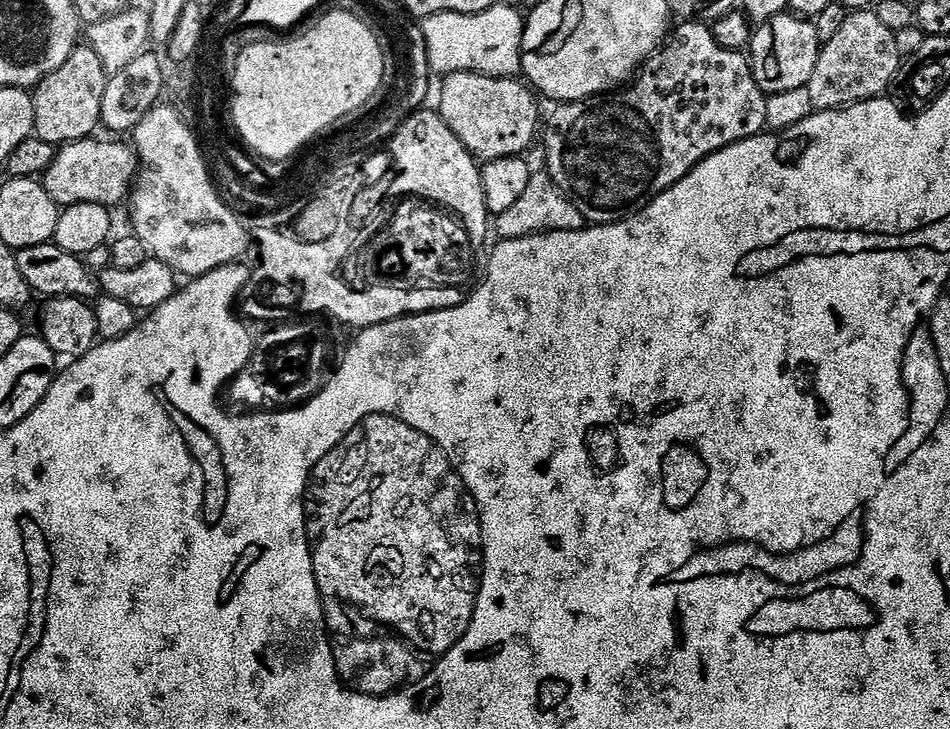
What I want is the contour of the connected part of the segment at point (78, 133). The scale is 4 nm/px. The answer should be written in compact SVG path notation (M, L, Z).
M77 46L47 78L35 85L31 93L34 102L34 132L46 142L63 146L75 140L87 140L93 135L95 128L101 127L103 95L110 73L104 68L102 58L91 46Z

